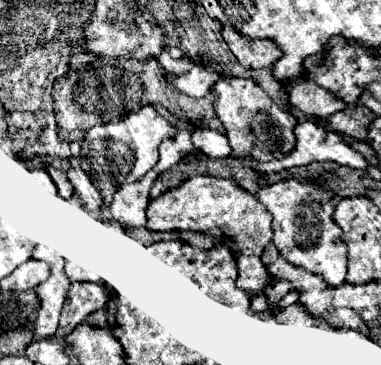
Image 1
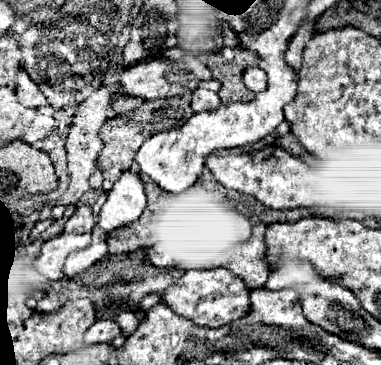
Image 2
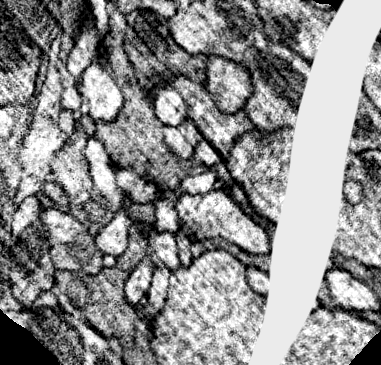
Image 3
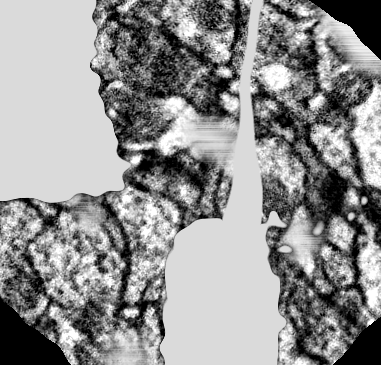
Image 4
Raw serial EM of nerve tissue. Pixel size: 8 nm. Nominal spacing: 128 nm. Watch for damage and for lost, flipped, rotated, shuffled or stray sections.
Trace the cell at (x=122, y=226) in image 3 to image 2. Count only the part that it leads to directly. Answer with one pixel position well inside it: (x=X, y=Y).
(x=203, y=100)

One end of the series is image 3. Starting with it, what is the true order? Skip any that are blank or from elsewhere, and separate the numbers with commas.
3, 2, 1, 4

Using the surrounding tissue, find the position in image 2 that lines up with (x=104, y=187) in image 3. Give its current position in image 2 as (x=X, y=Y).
(x=168, y=138)

